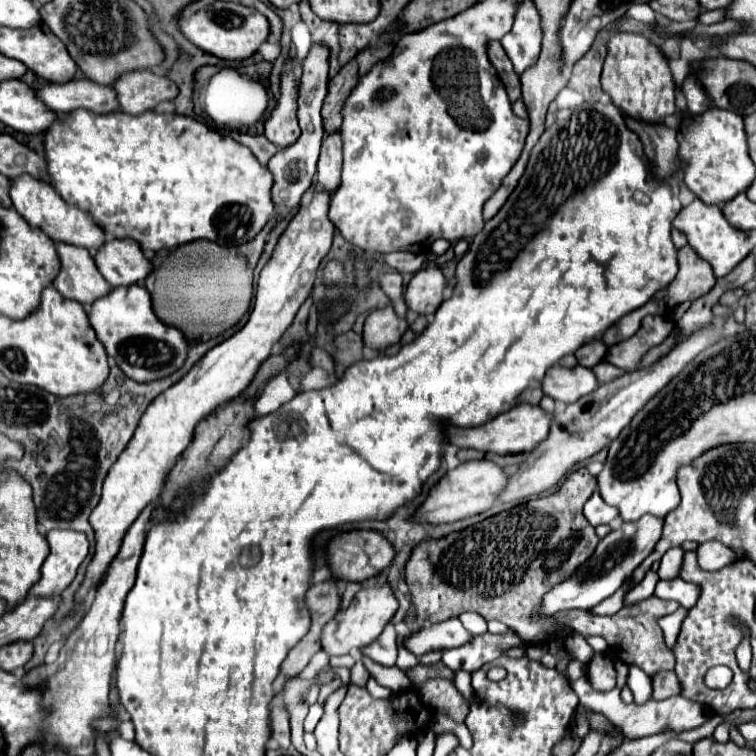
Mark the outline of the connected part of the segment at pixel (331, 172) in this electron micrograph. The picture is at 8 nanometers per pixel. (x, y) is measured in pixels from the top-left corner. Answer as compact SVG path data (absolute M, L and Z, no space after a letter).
M340 133L326 135L322 139L322 153L318 159L316 173L316 191L334 193L340 185L340 169L342 169L342 141Z

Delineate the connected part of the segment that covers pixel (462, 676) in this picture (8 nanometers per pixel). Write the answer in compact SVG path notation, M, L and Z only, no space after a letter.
M456 671L454 673L454 685L456 689L464 695L464 699L470 699L472 697L472 687L470 687L470 673L468 671Z

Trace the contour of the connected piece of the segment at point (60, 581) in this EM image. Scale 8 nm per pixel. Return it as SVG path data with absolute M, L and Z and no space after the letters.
M52 529L46 539L50 545L50 555L42 565L42 577L38 585L30 589L30 593L42 597L62 593L74 581L80 563L90 551L90 541L86 533L80 531Z

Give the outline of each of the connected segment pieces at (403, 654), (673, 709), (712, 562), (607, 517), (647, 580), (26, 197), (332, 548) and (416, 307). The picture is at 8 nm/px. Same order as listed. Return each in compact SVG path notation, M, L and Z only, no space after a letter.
M398 635L398 661L396 661L396 667L400 667L402 671L406 671L406 669L410 669L410 667L414 667L414 665L418 663L416 655L410 653L410 651L404 647L404 641L406 641L406 637Z
M617 660L614 665L617 672L617 683L612 691L604 691L604 693L594 691L594 689L590 687L590 683L586 681L586 677L580 677L580 679L572 681L570 685L572 685L572 691L578 695L578 699L580 699L580 703L582 703L584 707L594 709L594 711L606 715L612 723L616 723L616 725L624 731L624 735L626 735L628 739L654 735L654 733L660 733L660 731L664 731L664 729L672 729L672 731L676 731L676 733L690 731L690 729L696 729L696 727L704 725L704 723L712 717L712 713L710 713L708 709L704 709L704 705L700 705L700 703L696 703L696 701L688 701L688 699L682 697L682 695L680 695L680 697L670 697L670 699L664 699L664 701L652 699L652 701L648 701L648 703L644 703L644 705L636 705L636 703L626 705L626 703L622 701L620 693L623 686L626 685L629 665L620 660Z
M710 541L698 547L698 565L704 571L718 571L732 561L736 561L736 553L732 553L732 549L720 545L718 541Z
M594 491L592 497L590 497L590 499L586 501L586 505L584 505L584 517L586 517L588 523L592 523L594 527L610 523L616 515L618 515L618 511L616 511L614 507L606 505L606 503L602 501L602 497L600 497L598 491Z
M648 571L648 573L644 575L644 579L626 595L624 605L632 605L632 603L636 603L636 601L648 599L648 597L654 593L656 583L658 583L658 573L656 573L656 571Z
M20 175L16 179L12 179L10 183L10 199L14 203L14 209L32 225L38 227L40 231L44 231L50 239L54 241L64 241L64 243L72 243L78 247L86 247L86 249L98 249L104 241L106 235L104 231L92 221L92 217L88 213L84 213L82 209L78 209L76 205L66 203L50 183L44 183L40 179L34 179L32 175Z
M350 531L336 535L328 543L328 563L332 565L332 573L338 579L344 577L346 581L364 583L366 579L386 571L392 565L394 557L396 557L394 545L380 531Z
M428 253L426 259L428 267L414 273L404 295L408 309L416 315L432 315L444 301L444 291L448 287L448 279L436 265L434 253Z

